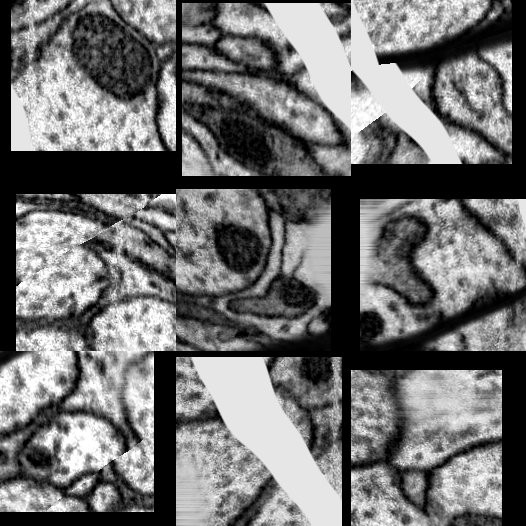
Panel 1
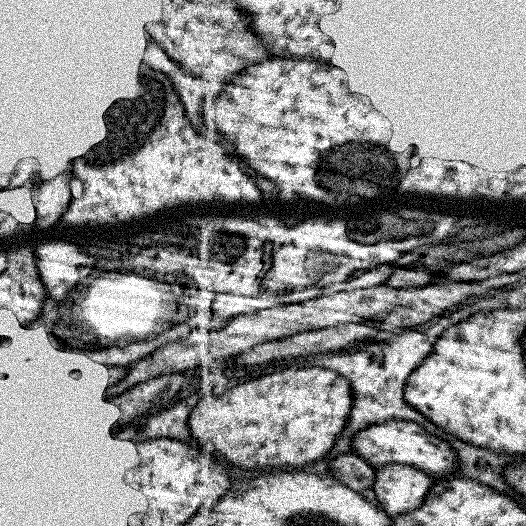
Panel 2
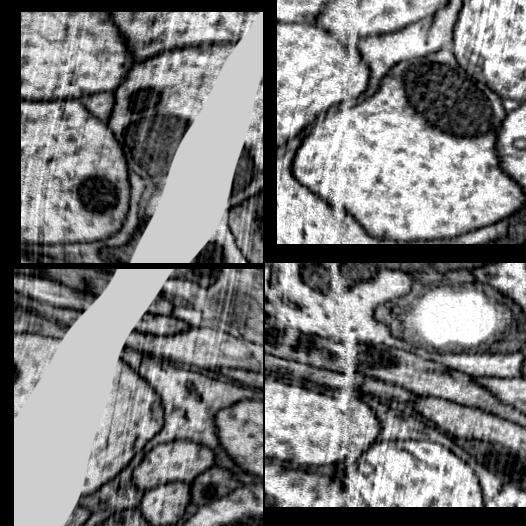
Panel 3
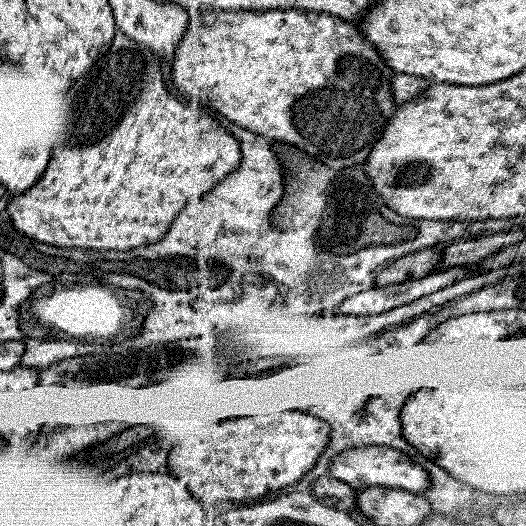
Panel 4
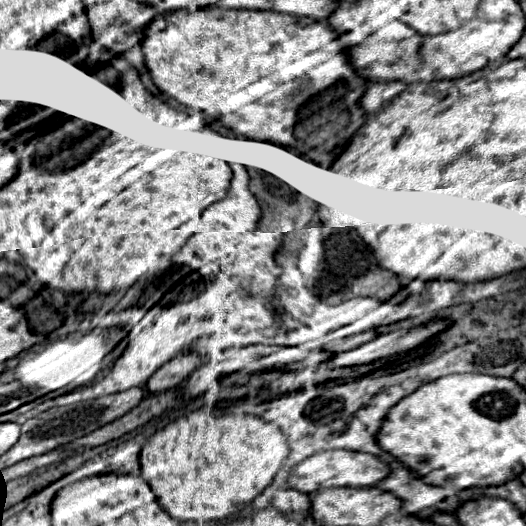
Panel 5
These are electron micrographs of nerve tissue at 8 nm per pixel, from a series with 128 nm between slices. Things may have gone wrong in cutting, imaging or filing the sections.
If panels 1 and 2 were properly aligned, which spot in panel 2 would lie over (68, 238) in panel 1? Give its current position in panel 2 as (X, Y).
(294, 399)

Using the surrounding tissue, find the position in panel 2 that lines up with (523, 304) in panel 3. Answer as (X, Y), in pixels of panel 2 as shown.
(35, 296)

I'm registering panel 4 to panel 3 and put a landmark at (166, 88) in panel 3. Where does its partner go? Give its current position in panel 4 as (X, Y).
(343, 62)

